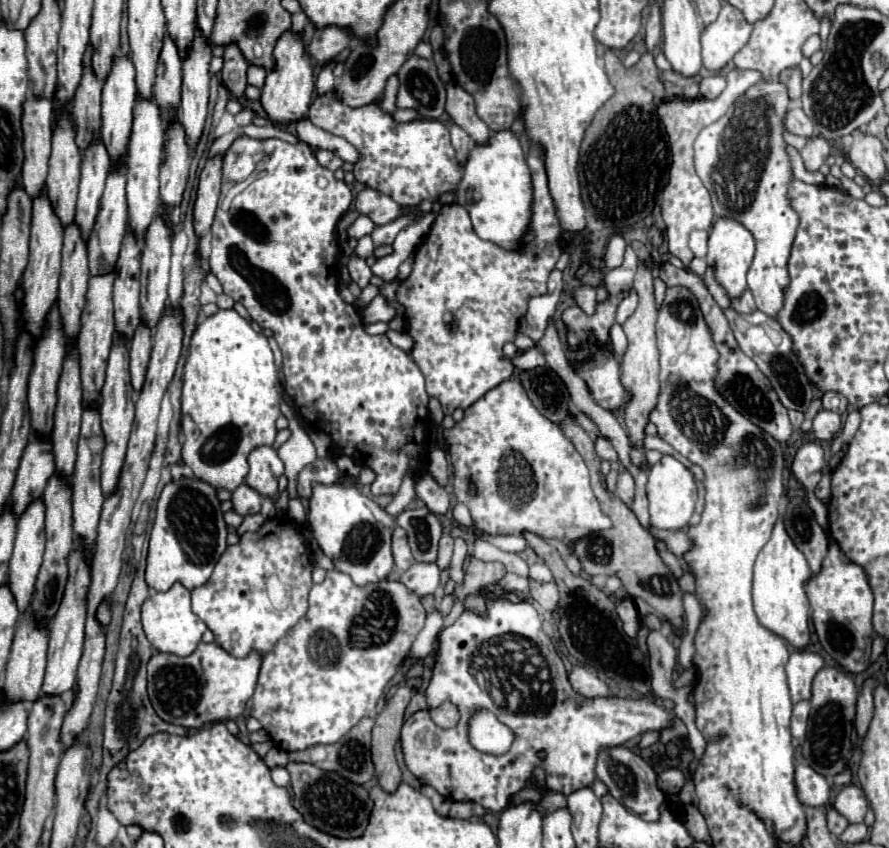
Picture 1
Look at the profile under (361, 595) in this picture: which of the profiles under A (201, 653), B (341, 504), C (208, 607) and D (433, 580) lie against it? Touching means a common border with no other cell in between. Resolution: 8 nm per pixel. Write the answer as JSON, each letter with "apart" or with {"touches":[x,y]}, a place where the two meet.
{"A":{"touches":[257,678]},"B":{"touches":[355,582]},"C":{"touches":[295,624]},"D":{"touches":[408,588]}}

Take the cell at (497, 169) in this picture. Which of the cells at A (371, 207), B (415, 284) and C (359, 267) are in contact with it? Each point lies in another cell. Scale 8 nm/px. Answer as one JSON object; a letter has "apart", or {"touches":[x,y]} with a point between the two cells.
{"A":"apart","B":{"touches":[530,219]},"C":"apart"}

